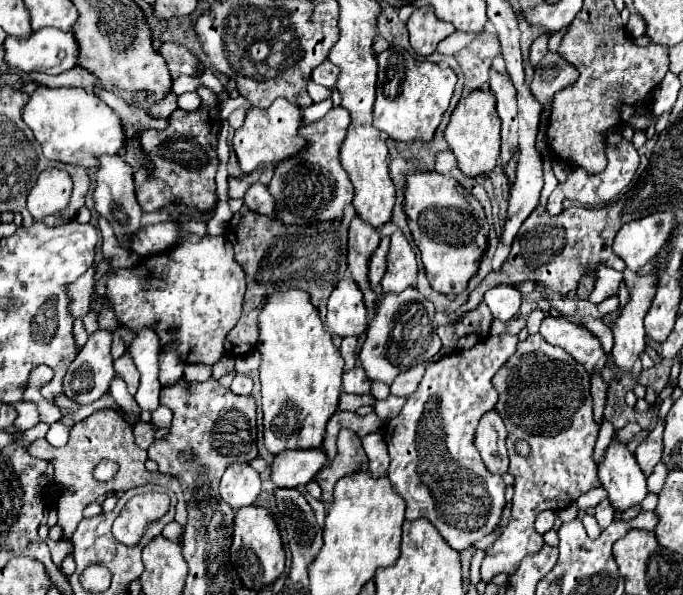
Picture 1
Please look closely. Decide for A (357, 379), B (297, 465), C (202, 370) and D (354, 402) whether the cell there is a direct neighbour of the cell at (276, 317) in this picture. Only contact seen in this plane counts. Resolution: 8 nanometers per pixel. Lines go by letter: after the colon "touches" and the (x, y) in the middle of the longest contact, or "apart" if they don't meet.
A: touches (341, 381)
B: touches (298, 448)
C: apart
D: touches (338, 400)

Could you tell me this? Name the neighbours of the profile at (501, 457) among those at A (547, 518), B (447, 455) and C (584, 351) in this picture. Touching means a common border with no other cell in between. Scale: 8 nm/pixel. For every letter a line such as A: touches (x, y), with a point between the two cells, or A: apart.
A: apart
B: touches (478, 450)
C: apart

